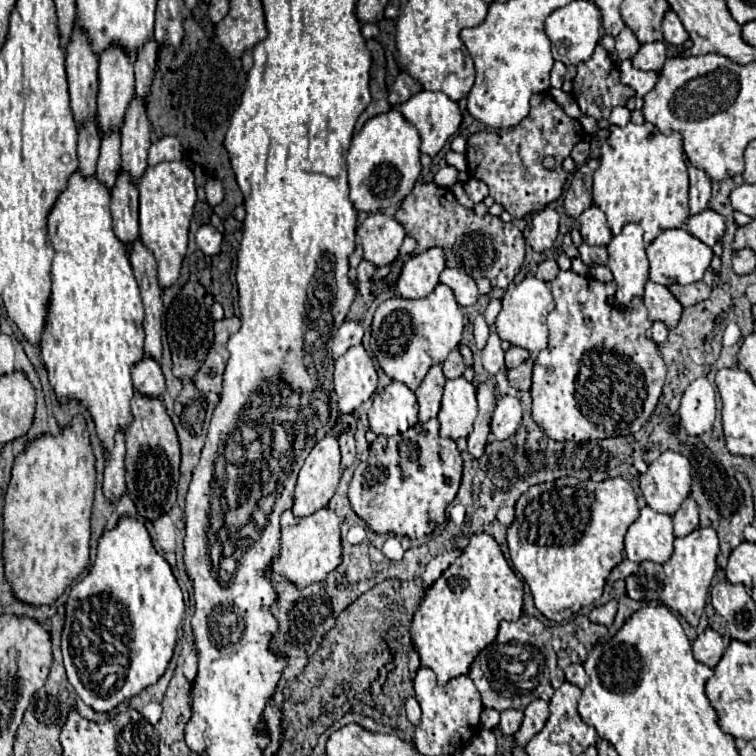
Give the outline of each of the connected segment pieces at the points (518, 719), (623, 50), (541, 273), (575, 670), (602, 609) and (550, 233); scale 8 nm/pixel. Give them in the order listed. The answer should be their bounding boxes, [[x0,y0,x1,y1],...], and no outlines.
[[500,708,524,736],[616,28,640,60],[536,260,560,282],[564,664,590,688],[590,600,616,626],[528,206,558,252]]

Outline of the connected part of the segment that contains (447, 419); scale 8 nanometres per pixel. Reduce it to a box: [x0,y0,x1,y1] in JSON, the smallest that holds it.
[438,376,478,438]

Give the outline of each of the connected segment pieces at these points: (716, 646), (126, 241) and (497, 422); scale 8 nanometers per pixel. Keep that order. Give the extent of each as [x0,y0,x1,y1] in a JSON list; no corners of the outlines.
[[692,628,726,668],[110,172,140,250],[492,396,522,440]]

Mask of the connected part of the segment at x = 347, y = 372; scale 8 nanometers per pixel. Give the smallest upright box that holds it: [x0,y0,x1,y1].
[334,346,378,412]

